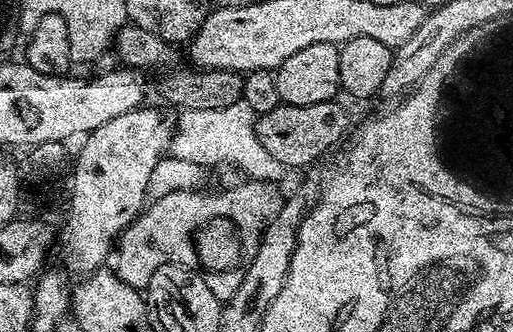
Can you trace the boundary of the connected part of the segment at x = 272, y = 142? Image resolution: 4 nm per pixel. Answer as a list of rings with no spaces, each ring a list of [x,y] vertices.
[[[317,101],[317,105],[293,105],[280,102],[277,109],[258,116],[257,137],[272,157],[281,161],[284,169],[307,167],[315,163],[347,131],[347,111],[339,101]]]

